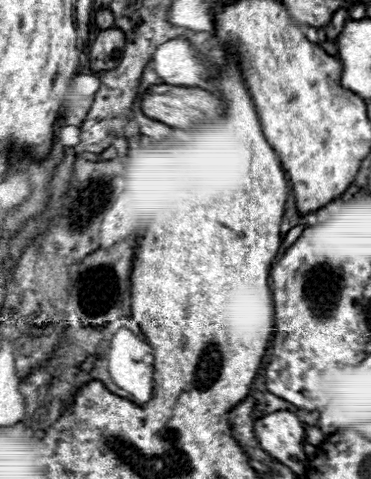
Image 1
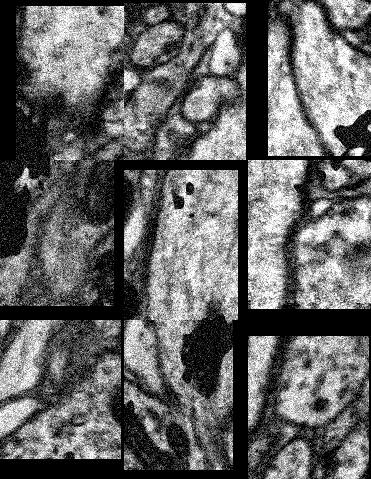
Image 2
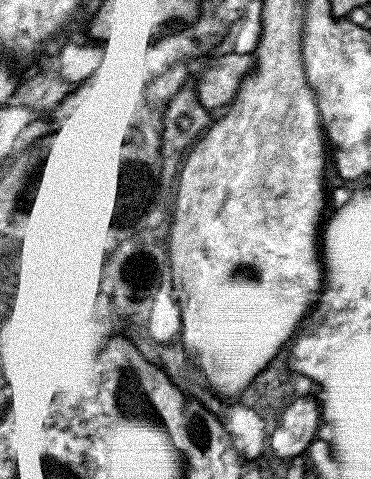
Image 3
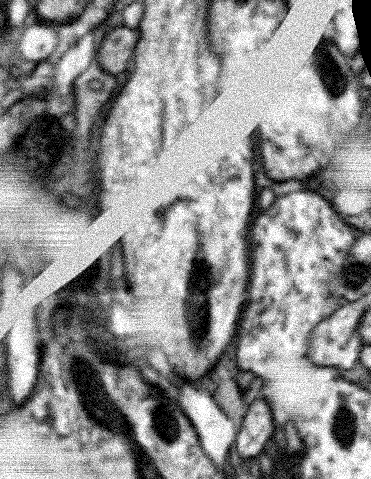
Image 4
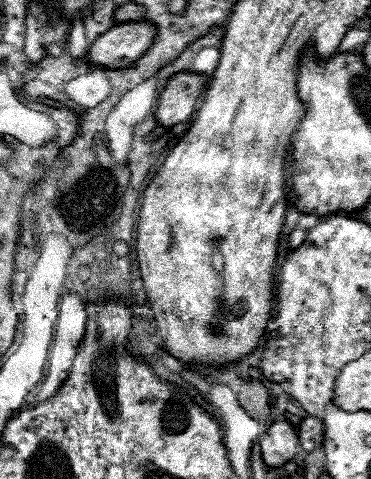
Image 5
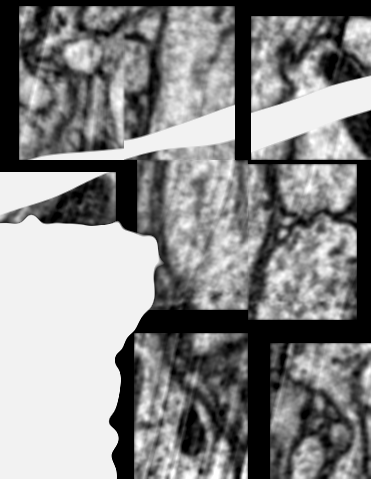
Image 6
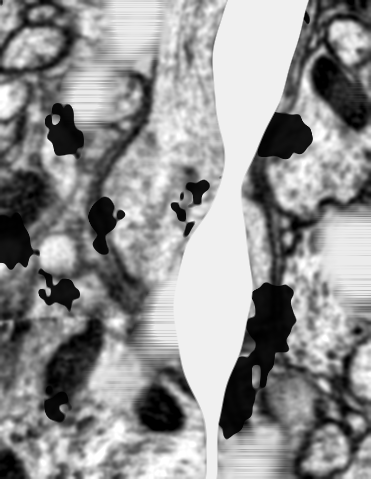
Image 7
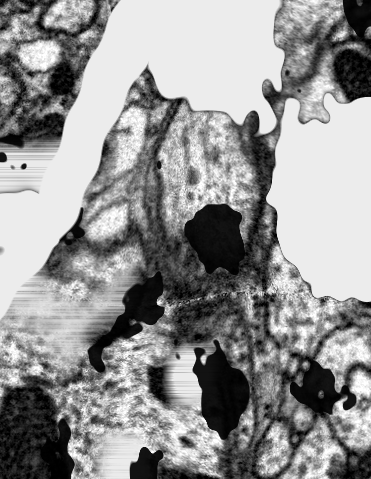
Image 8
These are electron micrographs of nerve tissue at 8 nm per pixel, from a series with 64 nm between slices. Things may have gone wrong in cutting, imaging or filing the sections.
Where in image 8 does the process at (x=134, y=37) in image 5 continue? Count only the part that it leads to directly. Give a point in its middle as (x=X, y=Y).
(x=73, y=12)

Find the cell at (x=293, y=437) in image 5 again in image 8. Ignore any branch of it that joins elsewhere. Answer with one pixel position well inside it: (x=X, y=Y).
(x=275, y=452)

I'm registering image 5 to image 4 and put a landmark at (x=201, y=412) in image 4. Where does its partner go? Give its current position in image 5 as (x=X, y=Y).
(x=220, y=408)

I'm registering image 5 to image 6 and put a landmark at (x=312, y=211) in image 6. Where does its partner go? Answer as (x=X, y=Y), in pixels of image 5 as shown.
(x=328, y=213)

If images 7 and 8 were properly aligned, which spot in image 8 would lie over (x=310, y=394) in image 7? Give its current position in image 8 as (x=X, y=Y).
(x=280, y=383)

